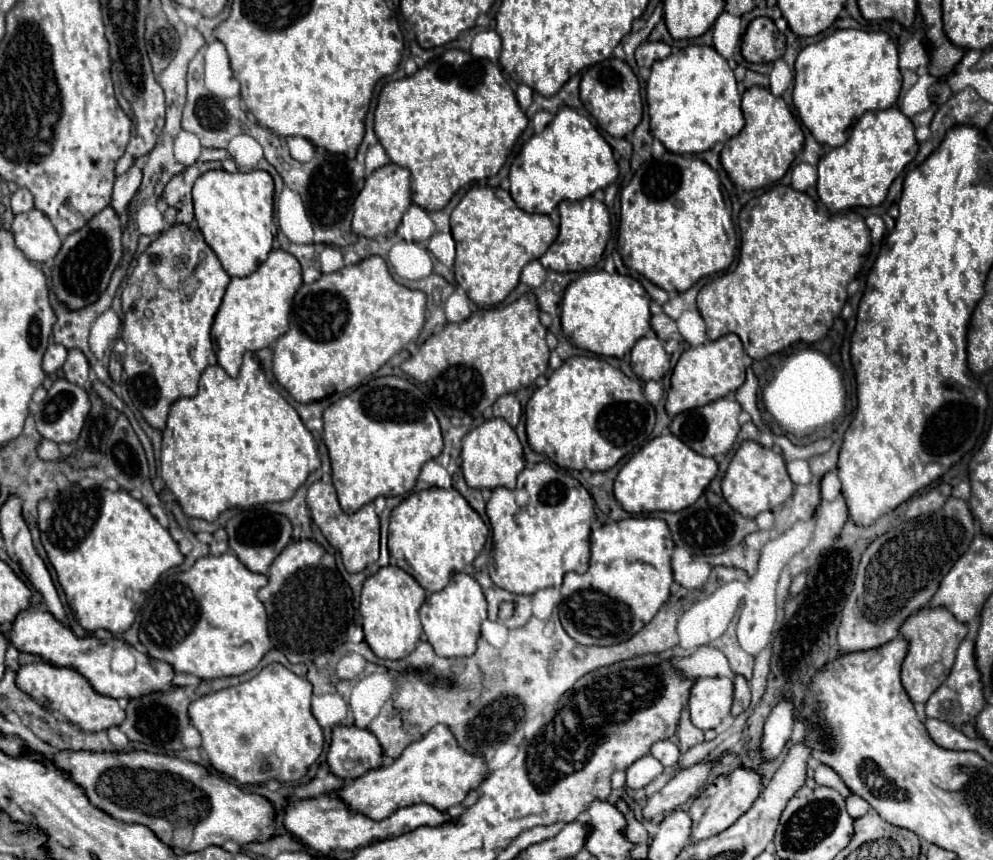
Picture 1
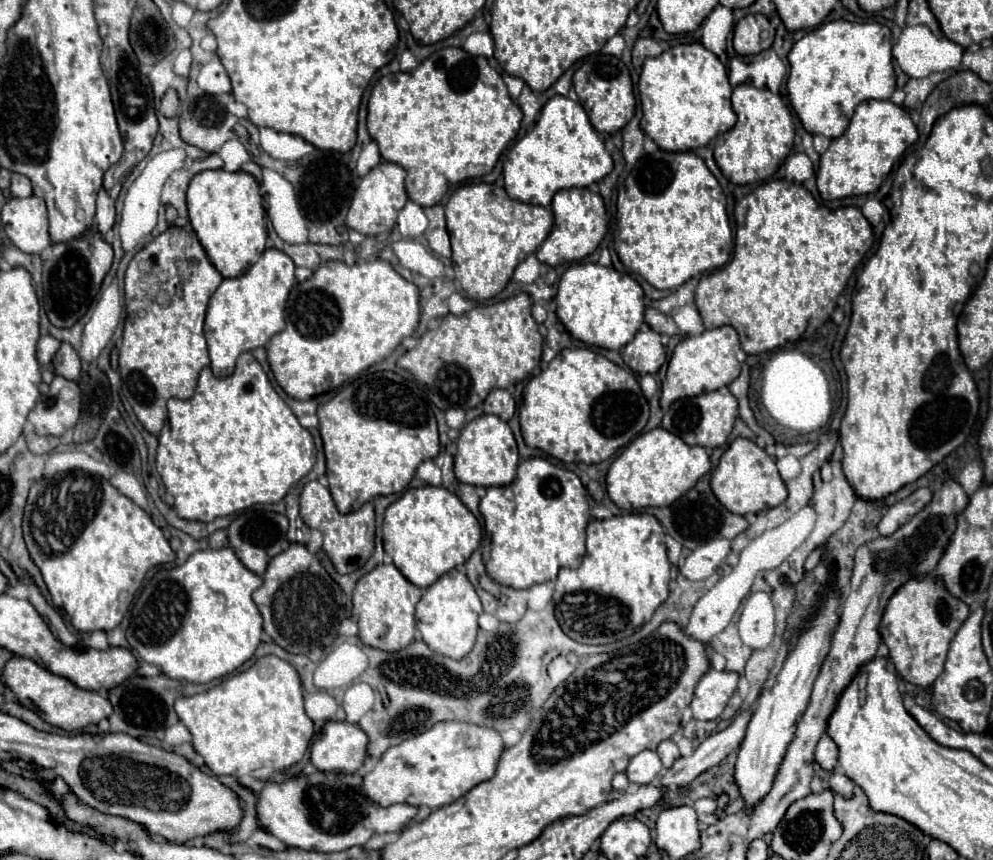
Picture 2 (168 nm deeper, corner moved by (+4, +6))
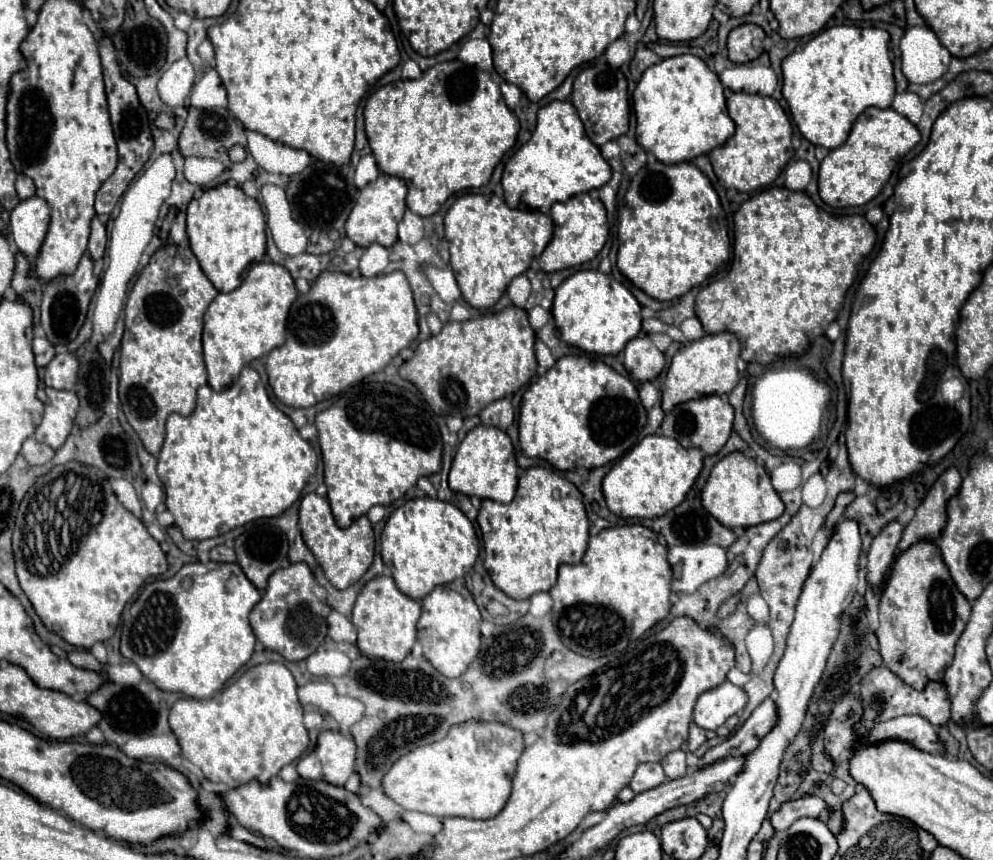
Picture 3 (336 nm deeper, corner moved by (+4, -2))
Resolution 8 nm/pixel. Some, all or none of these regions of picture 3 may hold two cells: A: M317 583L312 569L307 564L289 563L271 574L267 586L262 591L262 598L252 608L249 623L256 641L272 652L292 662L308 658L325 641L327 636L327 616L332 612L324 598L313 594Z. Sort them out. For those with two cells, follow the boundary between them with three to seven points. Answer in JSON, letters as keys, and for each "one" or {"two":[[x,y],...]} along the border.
{"A":"one"}

